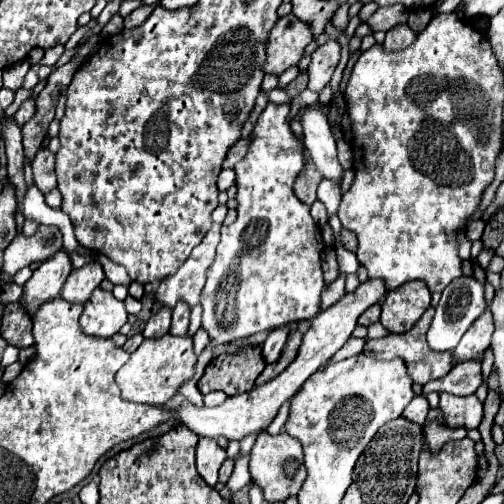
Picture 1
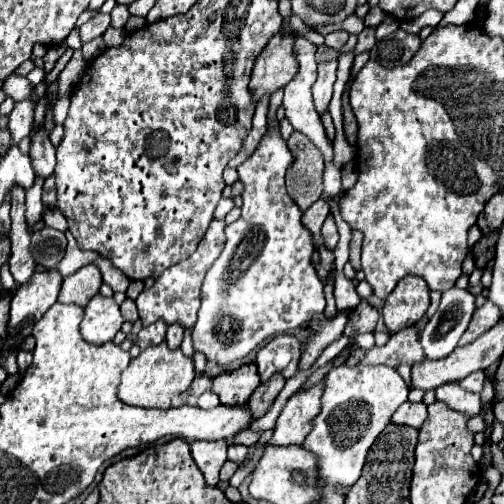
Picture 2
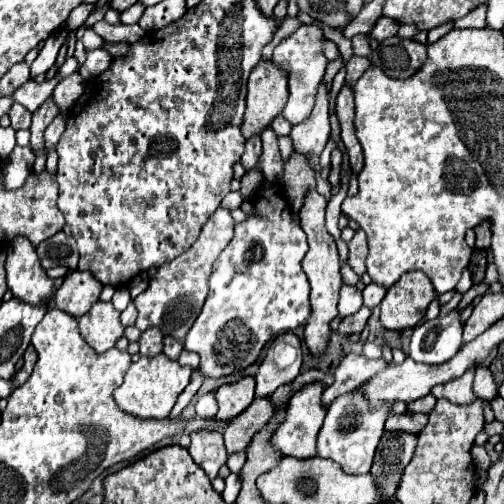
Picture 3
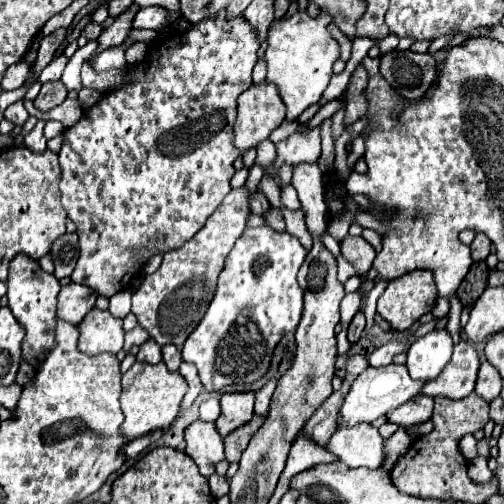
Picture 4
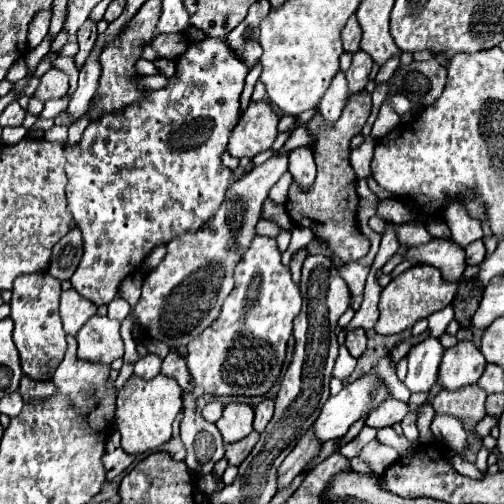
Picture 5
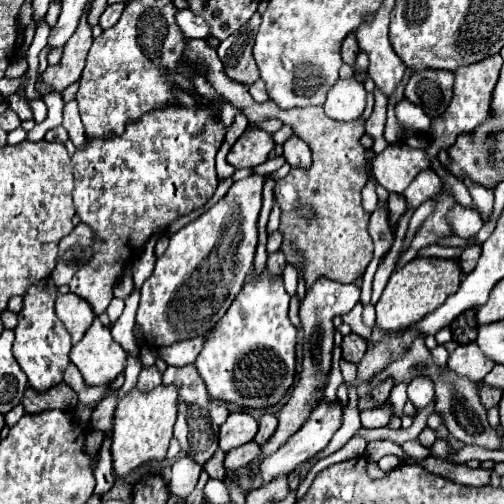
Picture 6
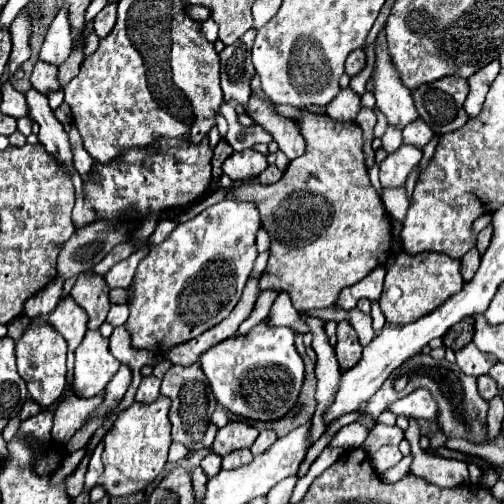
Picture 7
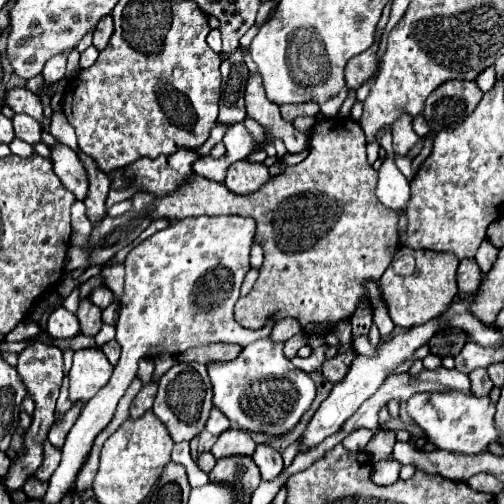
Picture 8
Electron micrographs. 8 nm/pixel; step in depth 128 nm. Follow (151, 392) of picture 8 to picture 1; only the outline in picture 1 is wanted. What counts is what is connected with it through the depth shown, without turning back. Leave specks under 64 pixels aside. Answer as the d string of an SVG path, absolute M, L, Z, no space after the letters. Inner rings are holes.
M160 308L156 314L150 316L150 320L146 322L144 326L144 338L158 338L158 336L164 336L168 330L170 330L170 316L172 316L172 310L170 308Z

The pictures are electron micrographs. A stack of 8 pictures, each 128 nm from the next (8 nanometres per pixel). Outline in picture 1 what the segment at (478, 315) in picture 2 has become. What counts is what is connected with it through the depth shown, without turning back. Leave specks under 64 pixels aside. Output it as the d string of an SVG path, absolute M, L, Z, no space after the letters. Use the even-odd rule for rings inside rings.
M484 312L484 316L480 316L480 320L476 320L476 324L472 324L472 328L468 328L468 332L462 336L460 344L454 348L456 360L464 362L464 360L482 356L482 352L490 346L492 332L494 332L492 314Z

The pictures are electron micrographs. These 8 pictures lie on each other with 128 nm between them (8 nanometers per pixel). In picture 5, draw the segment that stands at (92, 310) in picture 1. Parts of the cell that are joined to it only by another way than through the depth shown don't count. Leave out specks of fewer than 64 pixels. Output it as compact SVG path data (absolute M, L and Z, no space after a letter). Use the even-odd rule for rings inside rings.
M92 316L88 324L76 334L78 358L110 364L112 360L124 356L124 344L120 338L120 322L108 316Z

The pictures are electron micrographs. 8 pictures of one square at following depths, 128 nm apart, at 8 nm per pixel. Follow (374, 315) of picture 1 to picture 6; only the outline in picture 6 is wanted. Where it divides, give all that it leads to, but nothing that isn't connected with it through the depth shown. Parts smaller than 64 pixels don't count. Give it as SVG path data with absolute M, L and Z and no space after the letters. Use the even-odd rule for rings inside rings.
M358 334L344 336L344 340L342 340L342 356L344 356L344 360L358 364L364 358L366 350L368 350L368 340L364 340L362 336L358 336Z

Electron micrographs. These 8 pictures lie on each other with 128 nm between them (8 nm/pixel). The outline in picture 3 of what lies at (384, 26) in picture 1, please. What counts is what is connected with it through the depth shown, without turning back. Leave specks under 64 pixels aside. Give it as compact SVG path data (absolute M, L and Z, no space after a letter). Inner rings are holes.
M352 56L346 62L346 82L350 86L354 86L354 82L362 76L362 72L370 66L370 58L362 58L362 56Z

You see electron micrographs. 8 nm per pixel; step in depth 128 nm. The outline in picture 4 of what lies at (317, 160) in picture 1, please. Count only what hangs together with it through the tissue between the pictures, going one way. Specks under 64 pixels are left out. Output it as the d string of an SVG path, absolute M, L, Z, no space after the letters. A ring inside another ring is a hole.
M296 12L292 18L274 20L272 28L268 30L266 80L276 84L278 92L288 108L286 120L296 120L308 106L316 104L330 82L332 64L340 56L338 42L326 30L326 26L330 22L332 22L332 18L326 12L320 12L318 18L310 18L308 14Z

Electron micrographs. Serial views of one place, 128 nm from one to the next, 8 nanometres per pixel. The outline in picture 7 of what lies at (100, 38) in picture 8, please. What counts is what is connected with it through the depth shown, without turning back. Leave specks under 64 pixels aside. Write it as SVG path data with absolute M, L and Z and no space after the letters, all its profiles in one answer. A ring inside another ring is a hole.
M110 2L110 4L94 18L94 32L96 32L100 38L104 38L104 36L110 34L110 30L114 28L114 24L116 24L116 4Z

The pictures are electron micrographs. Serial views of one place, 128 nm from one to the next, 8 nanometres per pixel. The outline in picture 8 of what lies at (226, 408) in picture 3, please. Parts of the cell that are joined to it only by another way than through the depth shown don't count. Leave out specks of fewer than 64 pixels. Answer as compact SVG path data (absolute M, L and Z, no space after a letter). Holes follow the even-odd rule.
M228 428L226 432L222 432L216 440L216 444L212 446L212 454L216 458L224 458L224 456L234 456L234 454L242 454L242 456L252 456L256 448L256 442L252 440L252 436L244 430L236 430L236 428Z

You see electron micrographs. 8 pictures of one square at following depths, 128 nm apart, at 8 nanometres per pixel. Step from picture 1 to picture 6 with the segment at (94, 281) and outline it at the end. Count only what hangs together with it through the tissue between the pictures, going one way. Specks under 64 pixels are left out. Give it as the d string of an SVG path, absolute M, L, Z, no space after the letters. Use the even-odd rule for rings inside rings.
M72 292L58 296L56 314L70 333L72 344L82 339L92 320L96 318L96 314L92 312L92 306Z

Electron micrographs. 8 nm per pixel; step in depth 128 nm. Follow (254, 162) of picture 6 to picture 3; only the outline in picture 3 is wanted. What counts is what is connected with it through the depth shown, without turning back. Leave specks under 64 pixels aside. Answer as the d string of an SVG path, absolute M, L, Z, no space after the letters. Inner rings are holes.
M262 60L248 78L248 98L242 132L246 138L260 134L288 100L288 72L272 60Z

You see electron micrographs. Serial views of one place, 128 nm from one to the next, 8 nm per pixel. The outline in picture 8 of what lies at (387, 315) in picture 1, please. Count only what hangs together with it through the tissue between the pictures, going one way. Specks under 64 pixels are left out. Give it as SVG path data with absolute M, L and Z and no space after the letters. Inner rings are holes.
M402 246L396 252L396 258L402 258L402 256L414 258L414 262L416 262L414 272L402 276L394 268L394 264L390 264L388 270L380 278L380 292L388 306L392 322L400 328L410 328L410 326L418 326L418 324L424 324L424 322L440 316L450 306L450 302L458 294L456 270L458 270L460 260L452 254L432 252L432 250L410 250L406 246Z

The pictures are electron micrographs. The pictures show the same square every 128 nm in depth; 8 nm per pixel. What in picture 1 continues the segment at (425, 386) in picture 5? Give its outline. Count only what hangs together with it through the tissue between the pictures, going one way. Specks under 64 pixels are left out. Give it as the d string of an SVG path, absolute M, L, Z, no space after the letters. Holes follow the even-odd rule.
M460 276L456 280L452 280L442 292L442 300L436 306L436 316L428 330L430 348L434 348L436 352L454 350L456 344L460 342L462 334L474 324L474 320L478 320L482 316L482 312L486 308L488 308L488 304L484 300L484 284L482 282L478 282L474 276Z

